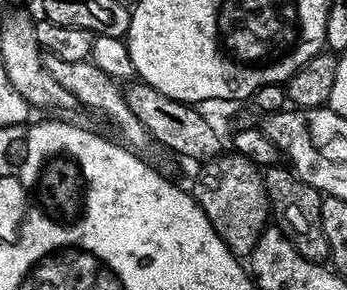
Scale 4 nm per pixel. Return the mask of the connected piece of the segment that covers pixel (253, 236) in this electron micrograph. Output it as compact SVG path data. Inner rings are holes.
M224 152L198 167L195 174L195 203L209 216L209 224L236 256L250 256L261 232L269 225L271 203L263 183L264 171L245 156Z

